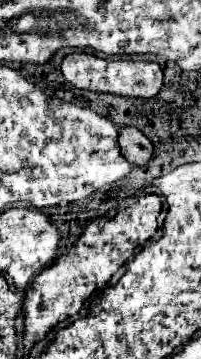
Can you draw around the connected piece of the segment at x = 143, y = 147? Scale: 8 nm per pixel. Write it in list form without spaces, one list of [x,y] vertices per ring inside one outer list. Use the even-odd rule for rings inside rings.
[[[121,127],[119,129],[121,139],[121,151],[125,153],[125,159],[133,165],[145,167],[153,157],[153,143],[135,127]]]

